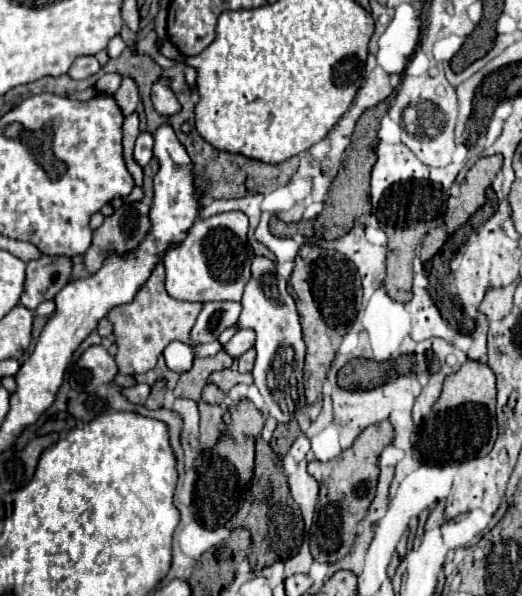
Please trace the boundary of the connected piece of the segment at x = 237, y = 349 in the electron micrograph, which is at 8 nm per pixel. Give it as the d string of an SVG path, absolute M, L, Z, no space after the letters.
M242 329L224 345L224 349L228 355L238 359L242 353L246 353L250 347L254 347L254 337L256 337L256 333L252 329Z

